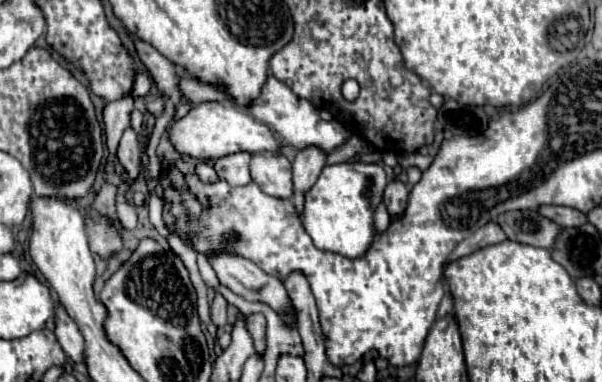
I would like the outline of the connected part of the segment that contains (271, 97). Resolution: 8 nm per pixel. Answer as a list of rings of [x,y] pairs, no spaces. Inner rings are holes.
[[[272,75],[268,77],[264,89],[262,89],[262,95],[248,107],[244,109],[246,113],[250,113],[254,119],[266,123],[268,127],[272,127],[280,139],[296,149],[308,149],[308,145],[320,145],[320,149],[324,149],[324,153],[332,153],[336,147],[344,145],[352,133],[348,129],[344,129],[338,121],[324,121],[320,115],[318,115],[318,109],[306,101],[306,99],[300,99],[298,95],[294,95],[284,83],[280,83],[278,79],[274,79]]]

